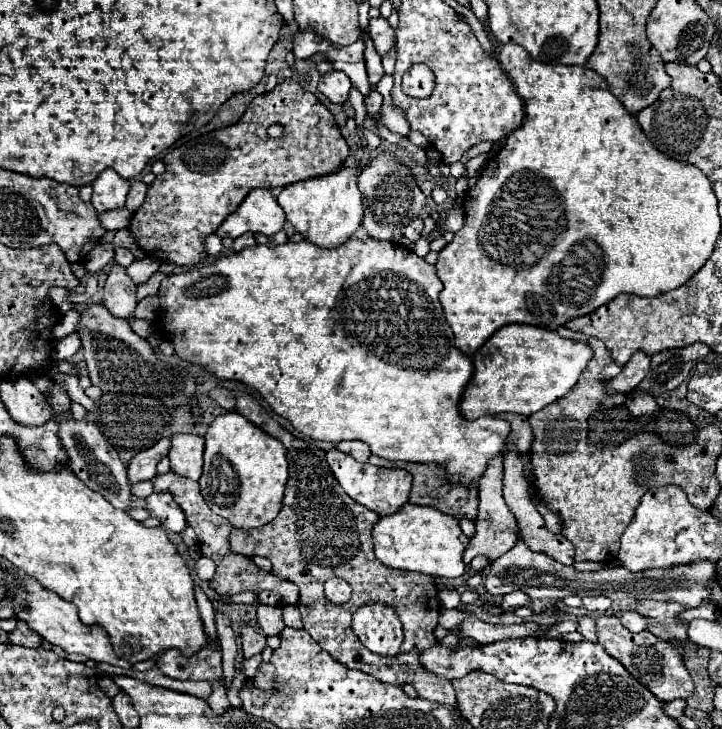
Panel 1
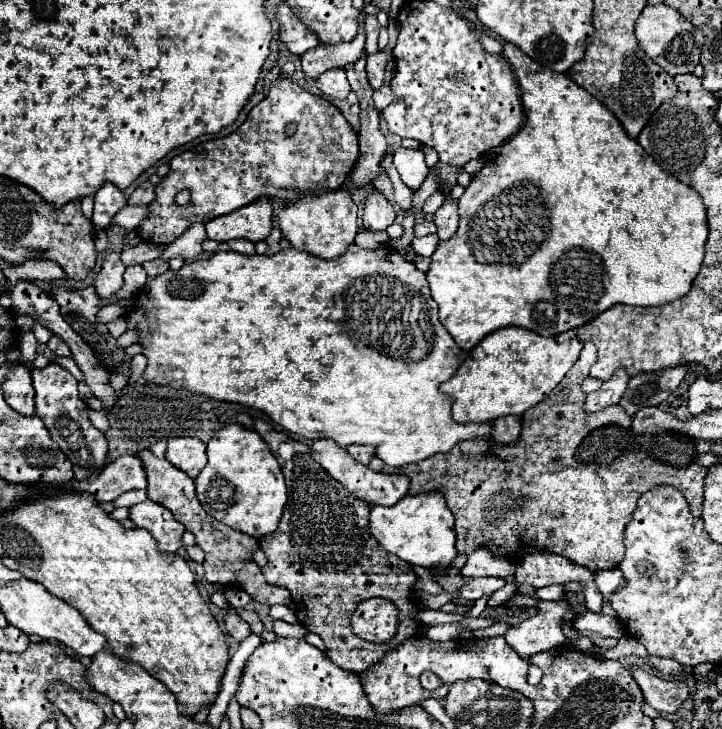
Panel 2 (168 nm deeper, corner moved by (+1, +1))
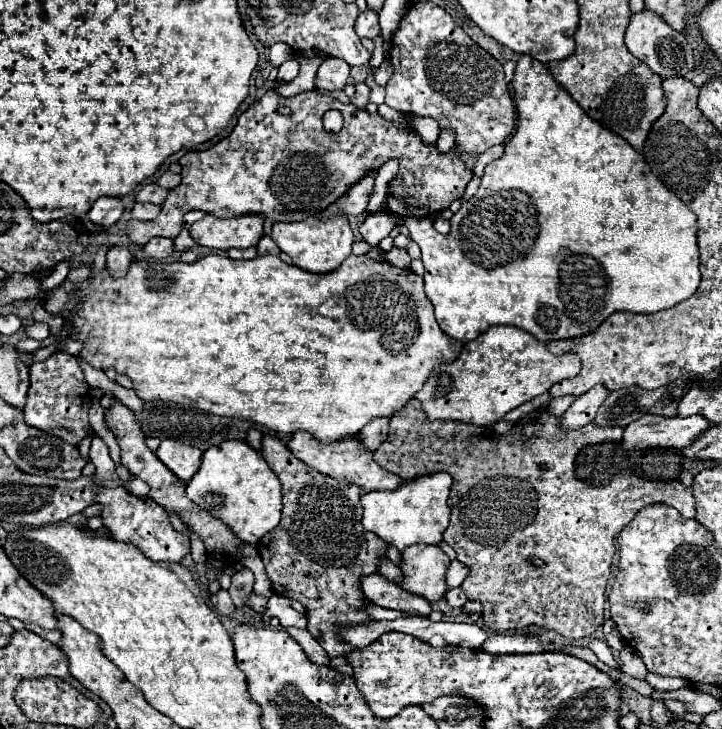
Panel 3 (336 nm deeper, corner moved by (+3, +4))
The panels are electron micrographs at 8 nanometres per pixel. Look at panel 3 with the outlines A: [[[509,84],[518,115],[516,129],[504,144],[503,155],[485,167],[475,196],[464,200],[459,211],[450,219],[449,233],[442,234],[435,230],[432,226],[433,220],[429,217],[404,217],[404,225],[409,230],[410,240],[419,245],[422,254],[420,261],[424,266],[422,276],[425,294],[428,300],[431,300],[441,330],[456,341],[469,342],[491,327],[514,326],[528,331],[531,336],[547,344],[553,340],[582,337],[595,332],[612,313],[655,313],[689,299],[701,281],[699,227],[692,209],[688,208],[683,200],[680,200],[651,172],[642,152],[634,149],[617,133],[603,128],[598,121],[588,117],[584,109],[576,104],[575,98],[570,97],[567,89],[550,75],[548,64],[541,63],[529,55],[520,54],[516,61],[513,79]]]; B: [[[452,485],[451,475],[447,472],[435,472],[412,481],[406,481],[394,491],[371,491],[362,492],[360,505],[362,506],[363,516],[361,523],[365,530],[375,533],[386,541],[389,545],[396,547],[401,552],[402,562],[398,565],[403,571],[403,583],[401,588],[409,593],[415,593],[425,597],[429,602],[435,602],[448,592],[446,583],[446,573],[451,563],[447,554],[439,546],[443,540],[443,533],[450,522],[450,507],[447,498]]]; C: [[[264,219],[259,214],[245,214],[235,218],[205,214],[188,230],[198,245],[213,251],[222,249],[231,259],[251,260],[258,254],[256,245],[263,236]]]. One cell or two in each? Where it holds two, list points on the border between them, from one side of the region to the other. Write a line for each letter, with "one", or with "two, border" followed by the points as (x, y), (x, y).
A: one
B: two, border (437, 546), (435, 544), (416, 543), (410, 544), (401, 552)
C: two, border (255, 246), (247, 246), (245, 248), (231, 247), (226, 251)

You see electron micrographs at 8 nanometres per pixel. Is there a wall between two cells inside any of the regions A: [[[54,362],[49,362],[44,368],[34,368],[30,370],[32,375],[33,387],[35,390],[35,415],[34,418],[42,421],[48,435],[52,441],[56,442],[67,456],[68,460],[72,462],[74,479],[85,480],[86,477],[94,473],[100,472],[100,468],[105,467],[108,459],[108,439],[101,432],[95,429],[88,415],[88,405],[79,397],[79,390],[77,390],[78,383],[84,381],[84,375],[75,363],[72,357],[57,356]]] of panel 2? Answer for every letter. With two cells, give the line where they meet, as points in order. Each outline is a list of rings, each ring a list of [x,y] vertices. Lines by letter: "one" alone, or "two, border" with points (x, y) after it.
A: two, border (54, 362), (62, 365), (77, 381)

